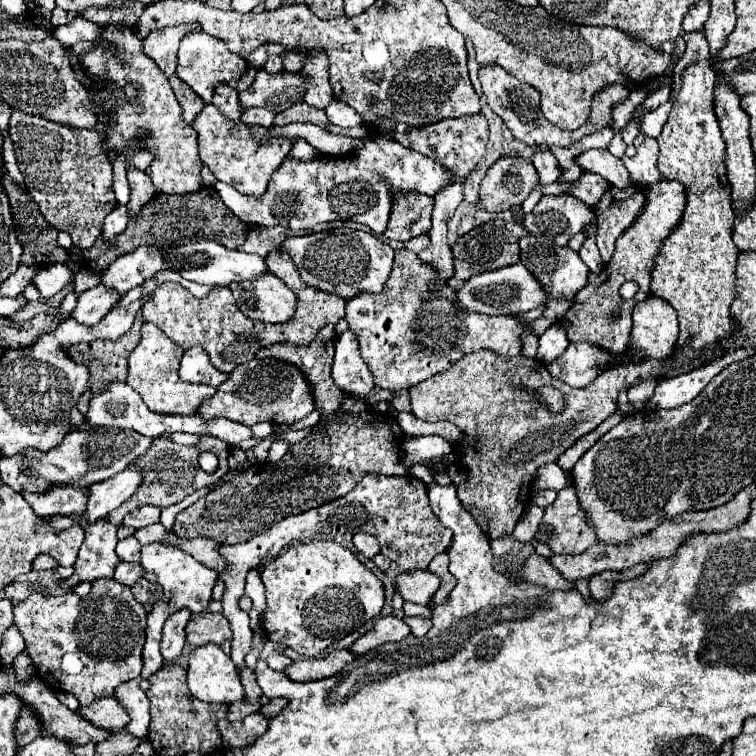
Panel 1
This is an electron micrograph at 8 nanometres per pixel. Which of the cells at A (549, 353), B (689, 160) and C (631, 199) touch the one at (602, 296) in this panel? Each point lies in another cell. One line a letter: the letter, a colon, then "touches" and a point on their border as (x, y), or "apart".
A: touches (565, 331)
B: touches (671, 229)
C: touches (627, 228)

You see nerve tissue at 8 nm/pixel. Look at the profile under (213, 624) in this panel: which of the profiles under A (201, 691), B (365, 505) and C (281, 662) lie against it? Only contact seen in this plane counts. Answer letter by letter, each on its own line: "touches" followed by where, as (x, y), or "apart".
A: touches (207, 643)
B: touches (229, 625)
C: apart

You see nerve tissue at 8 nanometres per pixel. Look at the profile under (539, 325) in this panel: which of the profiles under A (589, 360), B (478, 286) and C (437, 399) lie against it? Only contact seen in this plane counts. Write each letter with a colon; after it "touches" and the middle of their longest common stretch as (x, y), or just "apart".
A: apart
B: touches (480, 312)
C: touches (463, 356)

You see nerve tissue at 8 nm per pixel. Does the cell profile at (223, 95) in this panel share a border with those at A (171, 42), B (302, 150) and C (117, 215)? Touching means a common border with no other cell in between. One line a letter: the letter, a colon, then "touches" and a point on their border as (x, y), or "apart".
A: apart
B: apart
C: apart

